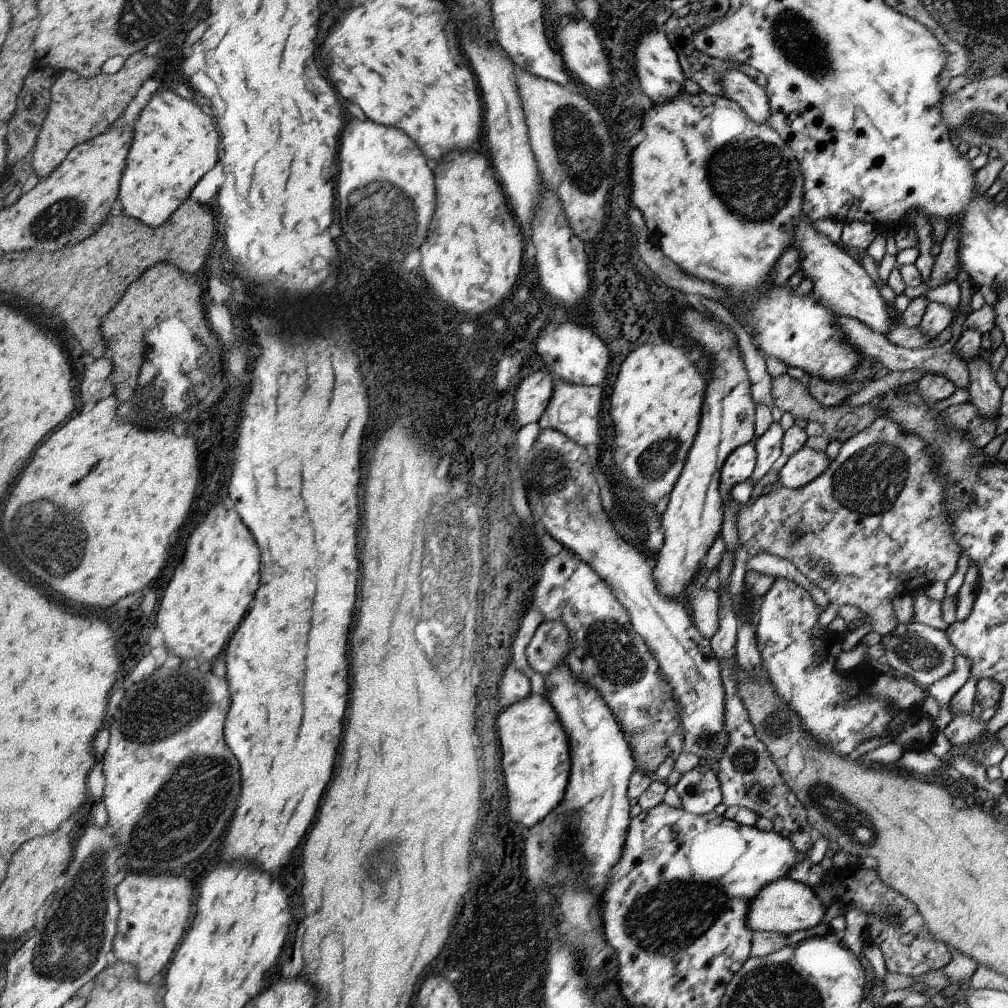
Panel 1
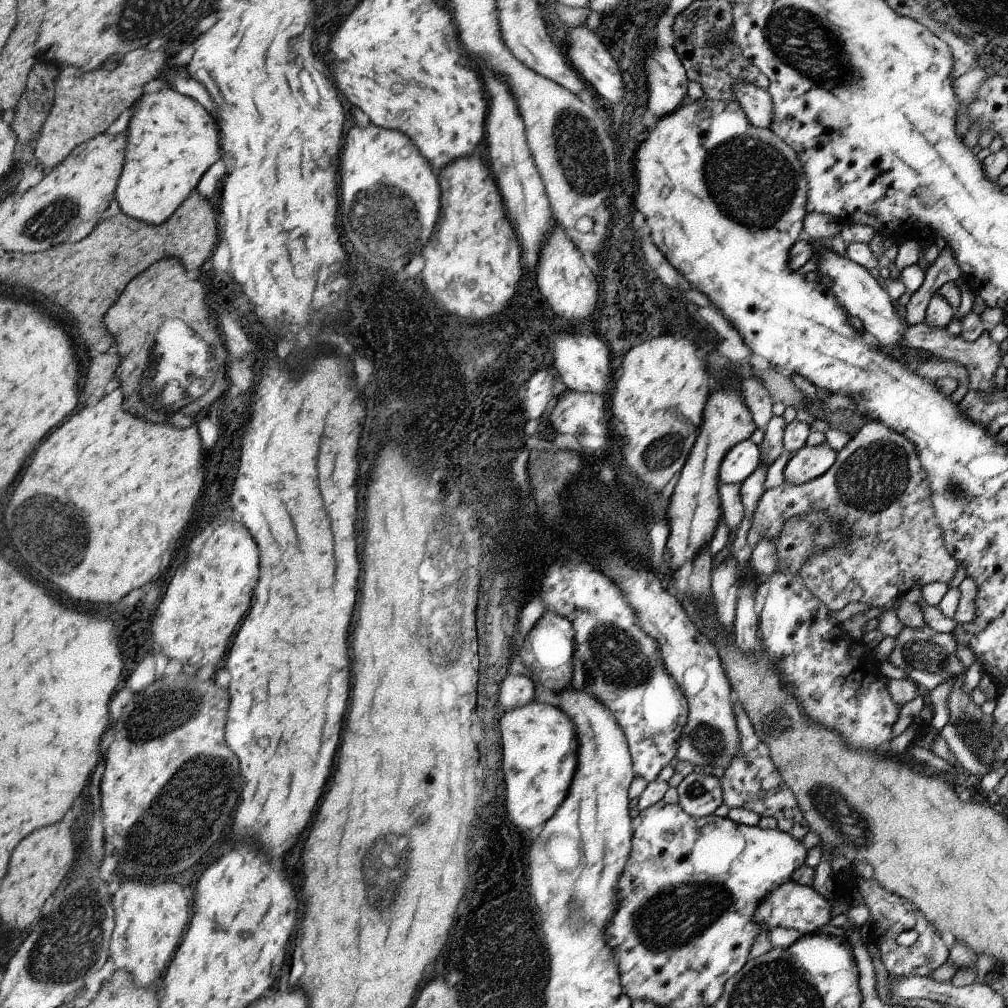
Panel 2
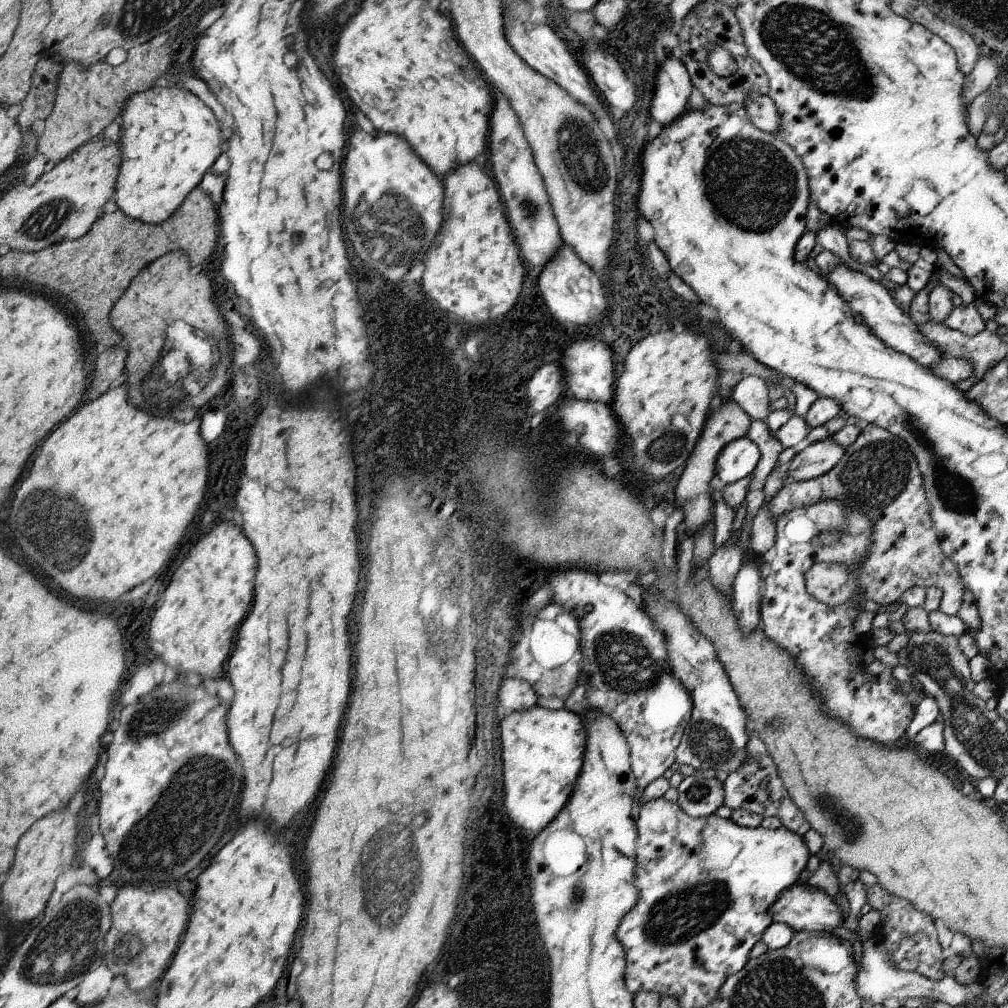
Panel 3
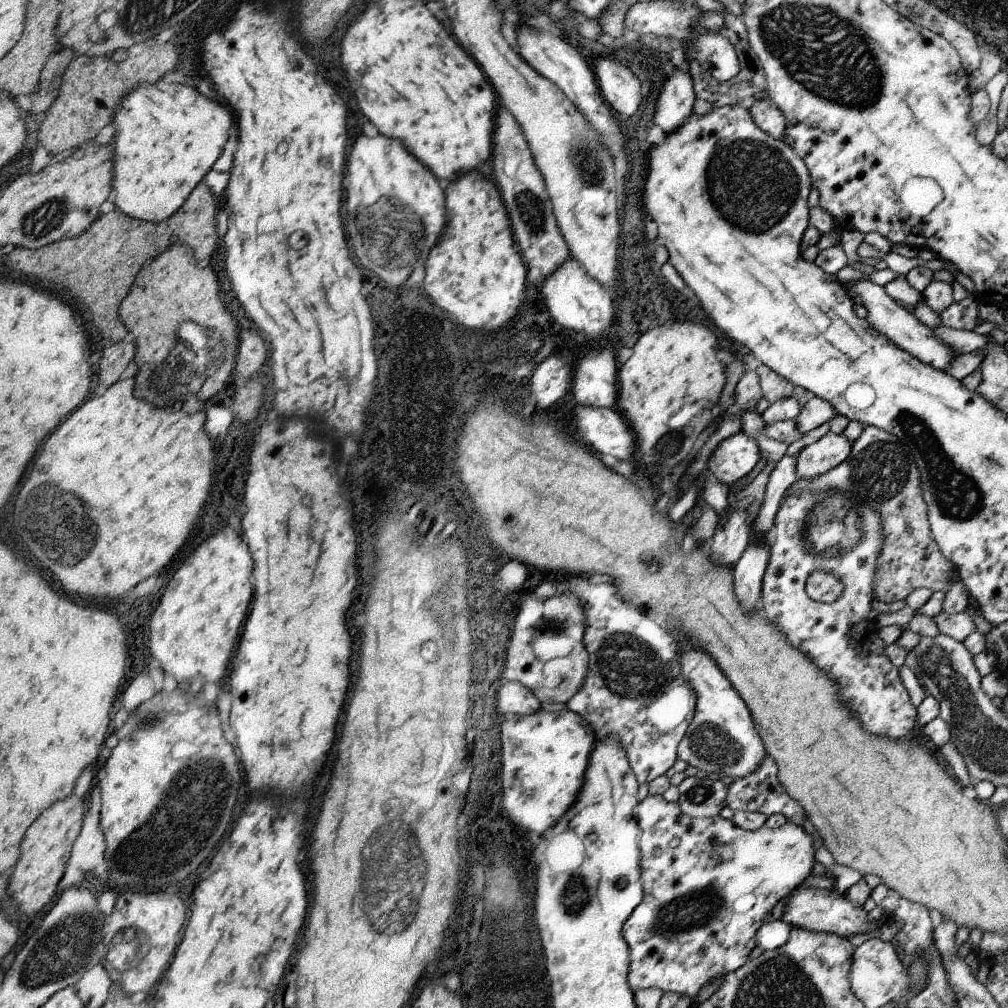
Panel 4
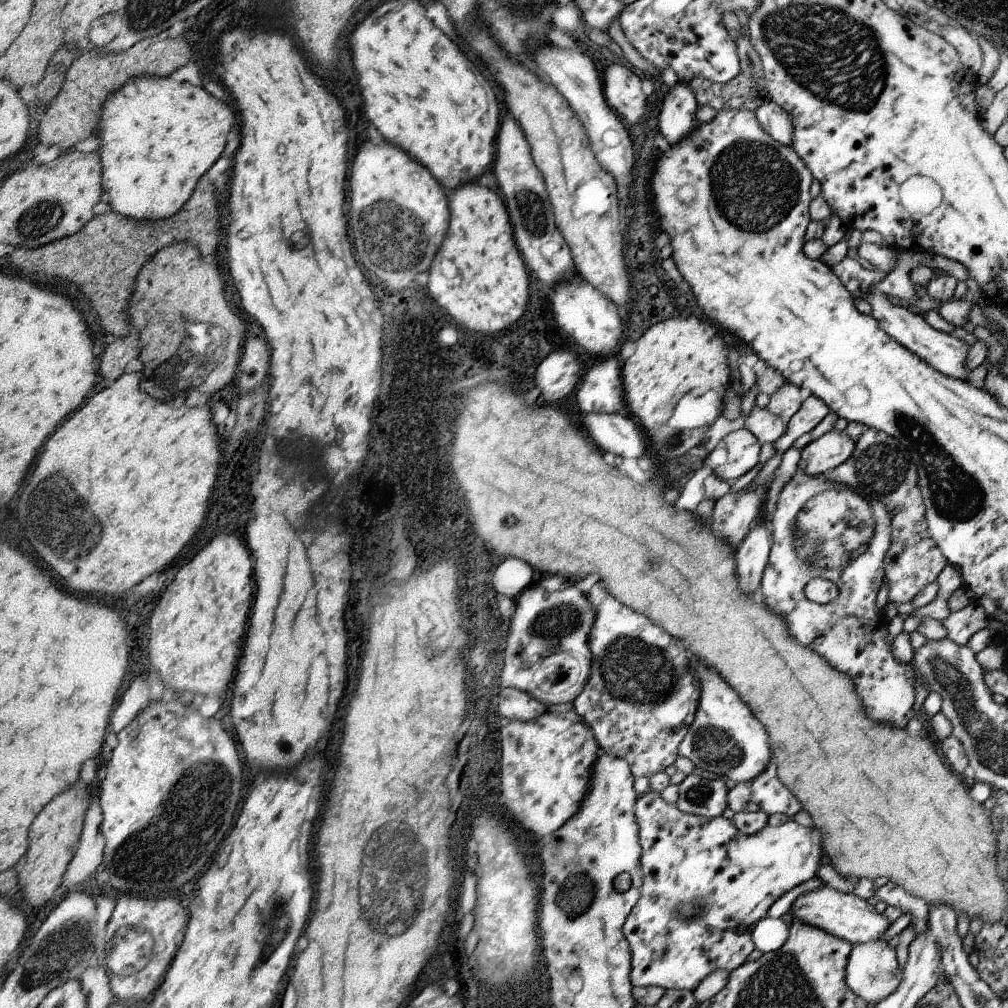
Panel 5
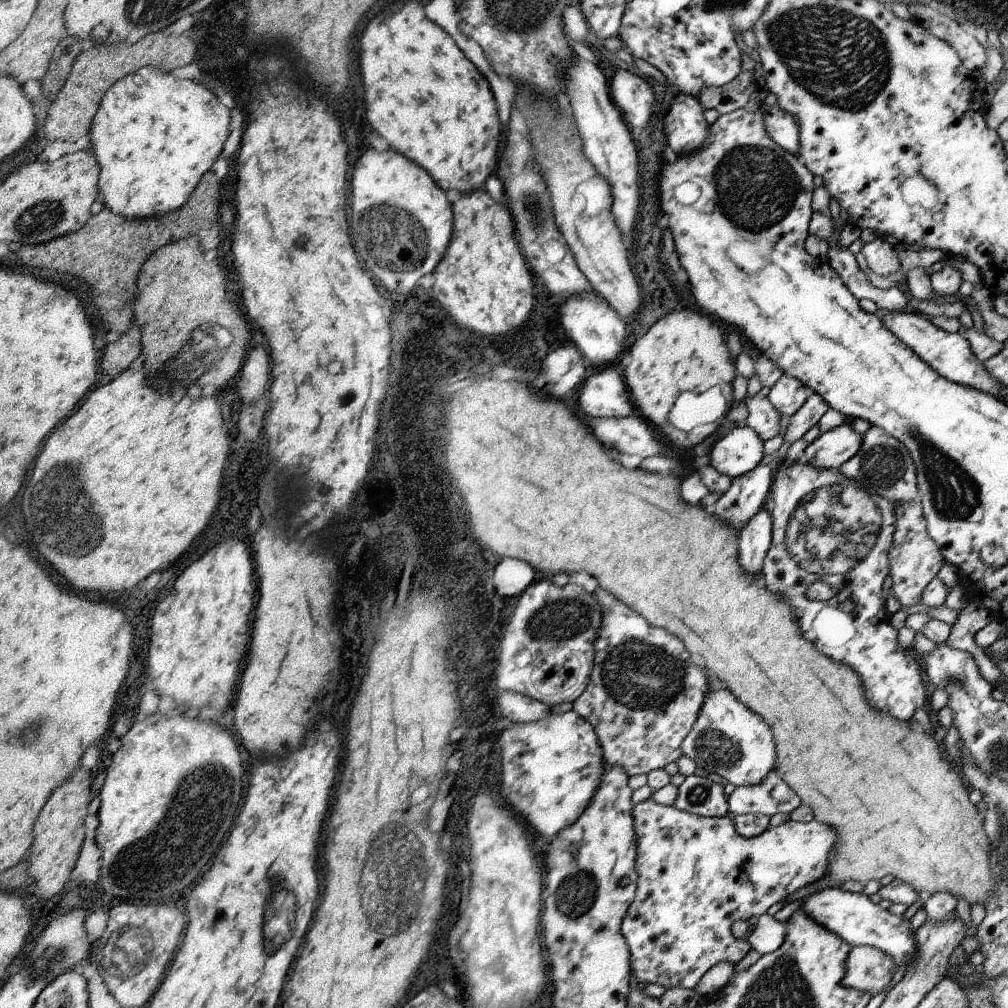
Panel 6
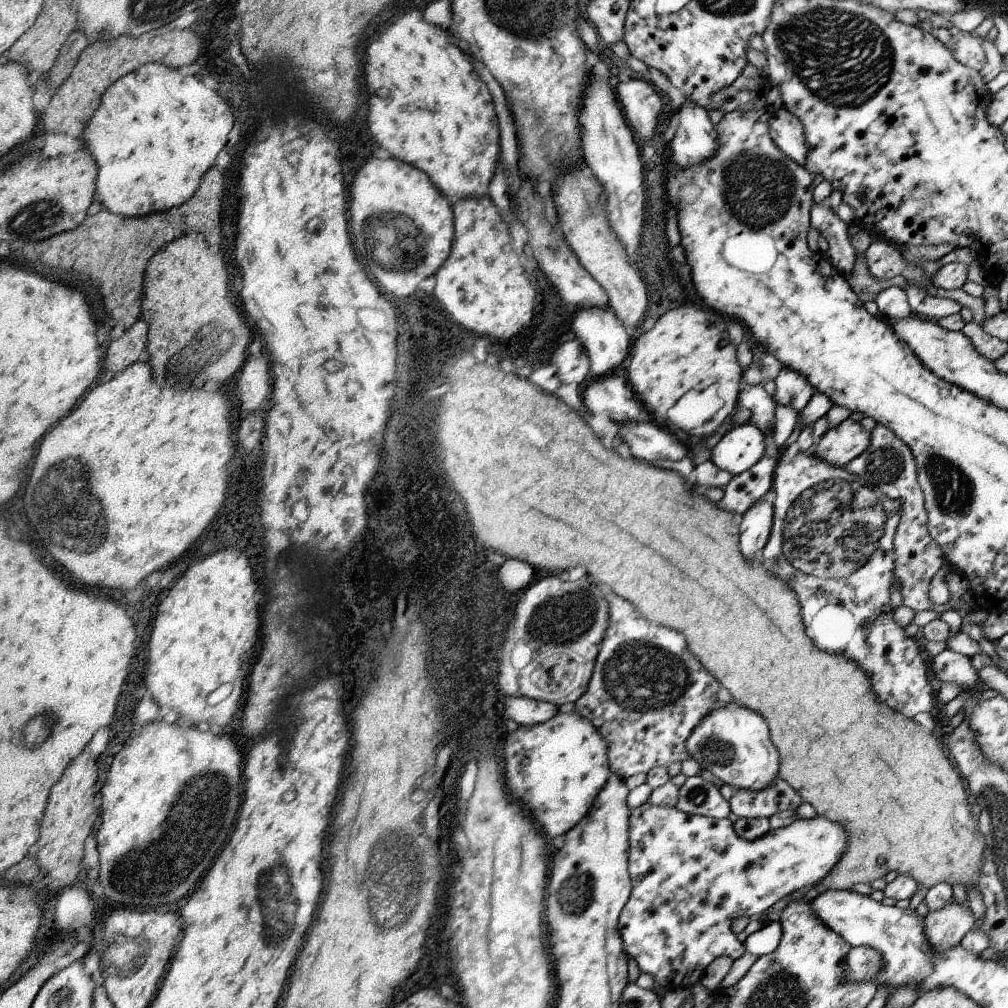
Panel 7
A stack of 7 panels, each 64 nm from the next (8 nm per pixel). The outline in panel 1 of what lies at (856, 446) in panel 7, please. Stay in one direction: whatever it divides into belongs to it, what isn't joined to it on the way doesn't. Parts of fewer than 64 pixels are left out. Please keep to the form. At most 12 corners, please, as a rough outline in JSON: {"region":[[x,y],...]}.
{"region":[[805,446],[787,458],[777,482],[797,490],[823,474],[829,460]]}

